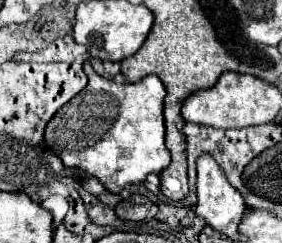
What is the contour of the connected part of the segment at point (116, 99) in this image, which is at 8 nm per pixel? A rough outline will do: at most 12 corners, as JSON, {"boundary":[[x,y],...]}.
{"boundary":[[97,75],[47,147],[111,193],[171,161],[163,83]]}

